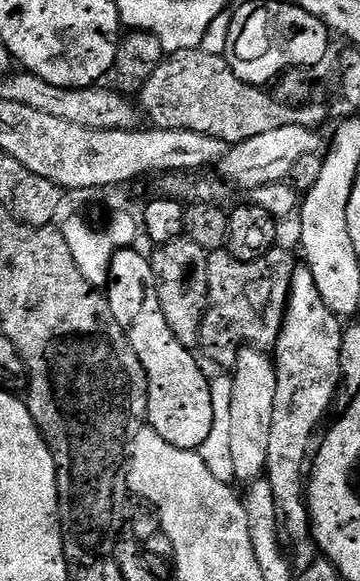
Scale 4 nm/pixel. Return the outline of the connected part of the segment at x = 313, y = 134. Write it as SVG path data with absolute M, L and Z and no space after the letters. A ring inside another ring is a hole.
M302 125L279 127L279 131L266 131L263 135L255 135L255 139L247 139L228 150L219 164L220 176L230 186L242 185L246 191L252 191L267 184L284 182L289 176L291 167L295 167L295 162L303 159L303 155L322 152L321 135L318 130L308 129Z

